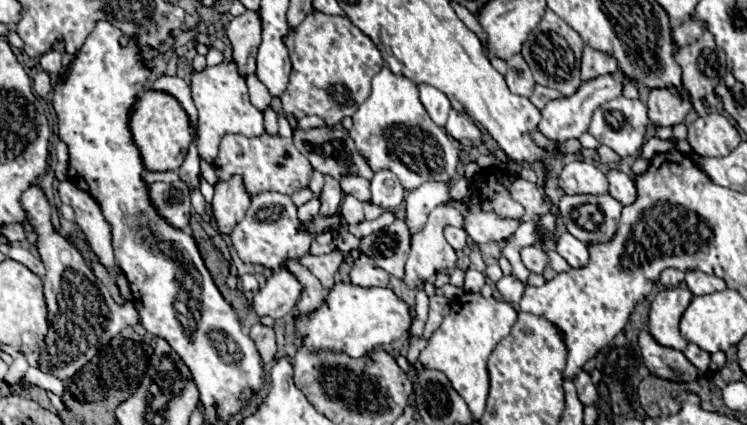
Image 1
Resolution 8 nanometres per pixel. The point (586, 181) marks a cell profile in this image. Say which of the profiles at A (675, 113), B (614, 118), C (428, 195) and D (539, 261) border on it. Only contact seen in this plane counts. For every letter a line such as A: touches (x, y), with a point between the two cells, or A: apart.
A: apart
B: apart
C: apart
D: apart

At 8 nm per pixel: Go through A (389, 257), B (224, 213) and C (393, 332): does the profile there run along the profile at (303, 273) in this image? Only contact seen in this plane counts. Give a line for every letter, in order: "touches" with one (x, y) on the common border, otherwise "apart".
A: apart
B: apart
C: touches (317, 308)

